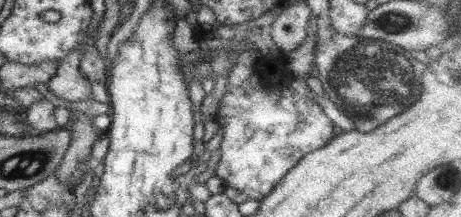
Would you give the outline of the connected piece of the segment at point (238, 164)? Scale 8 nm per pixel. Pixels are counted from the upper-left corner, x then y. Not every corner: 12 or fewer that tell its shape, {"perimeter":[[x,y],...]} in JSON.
{"perimeter":[[290,87],[227,92],[215,174],[260,201],[335,124]]}

